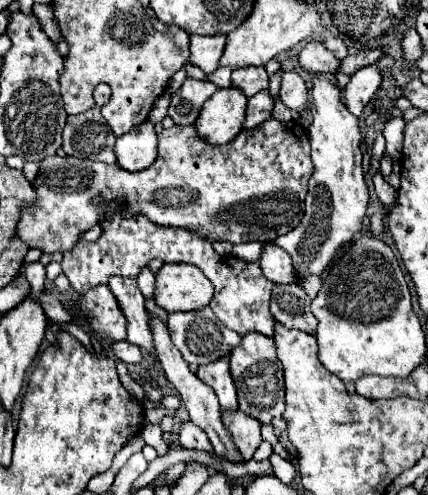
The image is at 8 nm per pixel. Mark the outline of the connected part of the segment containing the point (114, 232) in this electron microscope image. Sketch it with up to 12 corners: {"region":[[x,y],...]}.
{"region":[[108,216],[64,252],[84,294],[152,260],[198,266],[212,312],[240,336],[274,336],[260,262],[224,262],[212,242],[144,216]]}

